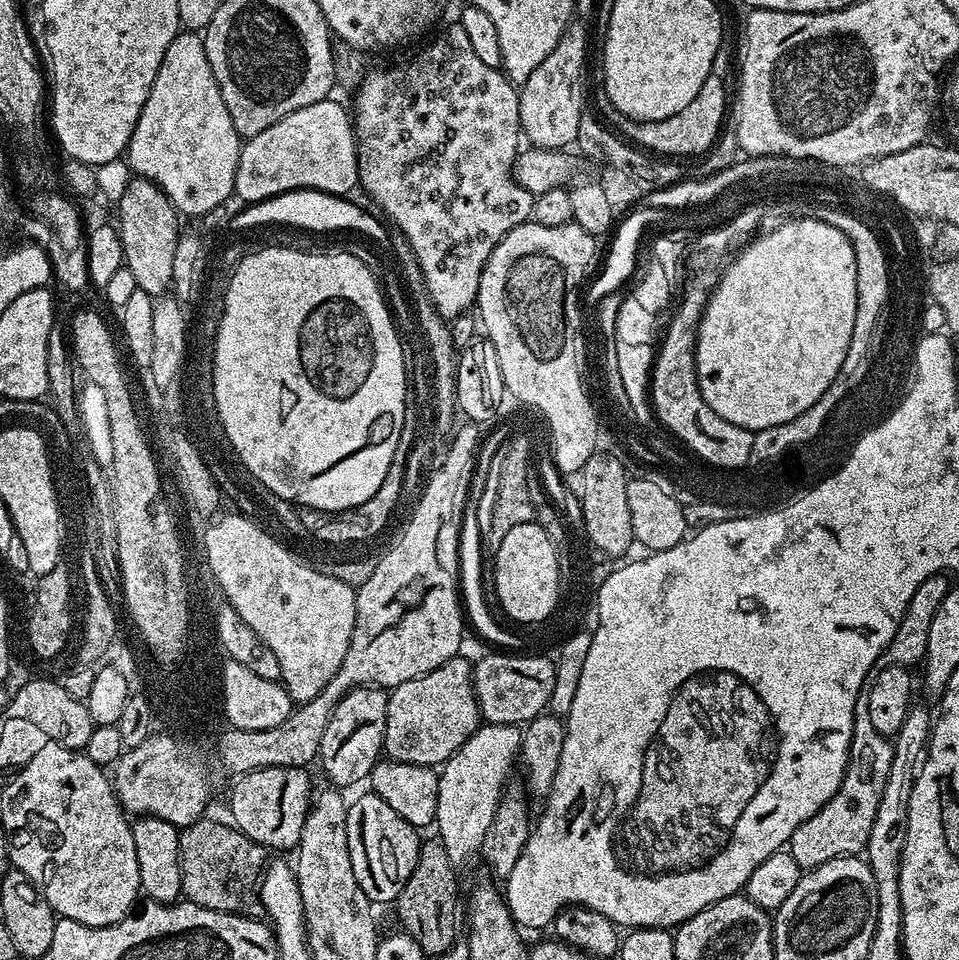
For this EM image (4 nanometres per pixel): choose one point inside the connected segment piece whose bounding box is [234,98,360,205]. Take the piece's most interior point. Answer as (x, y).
(319, 141)

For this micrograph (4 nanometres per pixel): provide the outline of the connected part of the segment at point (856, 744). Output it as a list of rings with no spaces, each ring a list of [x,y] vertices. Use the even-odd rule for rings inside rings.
[[[857,703],[848,765],[838,790],[830,798],[830,802],[823,804],[814,815],[798,826],[798,830],[794,830],[787,842],[786,851],[792,855],[794,862],[798,862],[800,869],[811,870],[822,866],[822,862],[830,862],[839,856],[859,857],[865,851],[874,818],[877,817],[879,802],[886,790],[893,747],[893,741],[889,737],[874,730],[867,703]]]

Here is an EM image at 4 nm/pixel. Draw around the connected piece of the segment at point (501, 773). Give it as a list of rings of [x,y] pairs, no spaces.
[[[485,723],[439,769],[438,810],[434,828],[440,831],[438,839],[446,846],[446,854],[450,854],[452,864],[463,866],[470,863],[476,851],[485,847],[500,795],[510,779],[508,771],[518,760],[521,735],[521,729],[510,724]]]

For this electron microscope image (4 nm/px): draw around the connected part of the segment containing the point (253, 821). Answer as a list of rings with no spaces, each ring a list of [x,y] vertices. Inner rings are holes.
[[[260,768],[247,773],[232,792],[231,823],[266,849],[295,849],[313,803],[314,785],[303,768]]]

